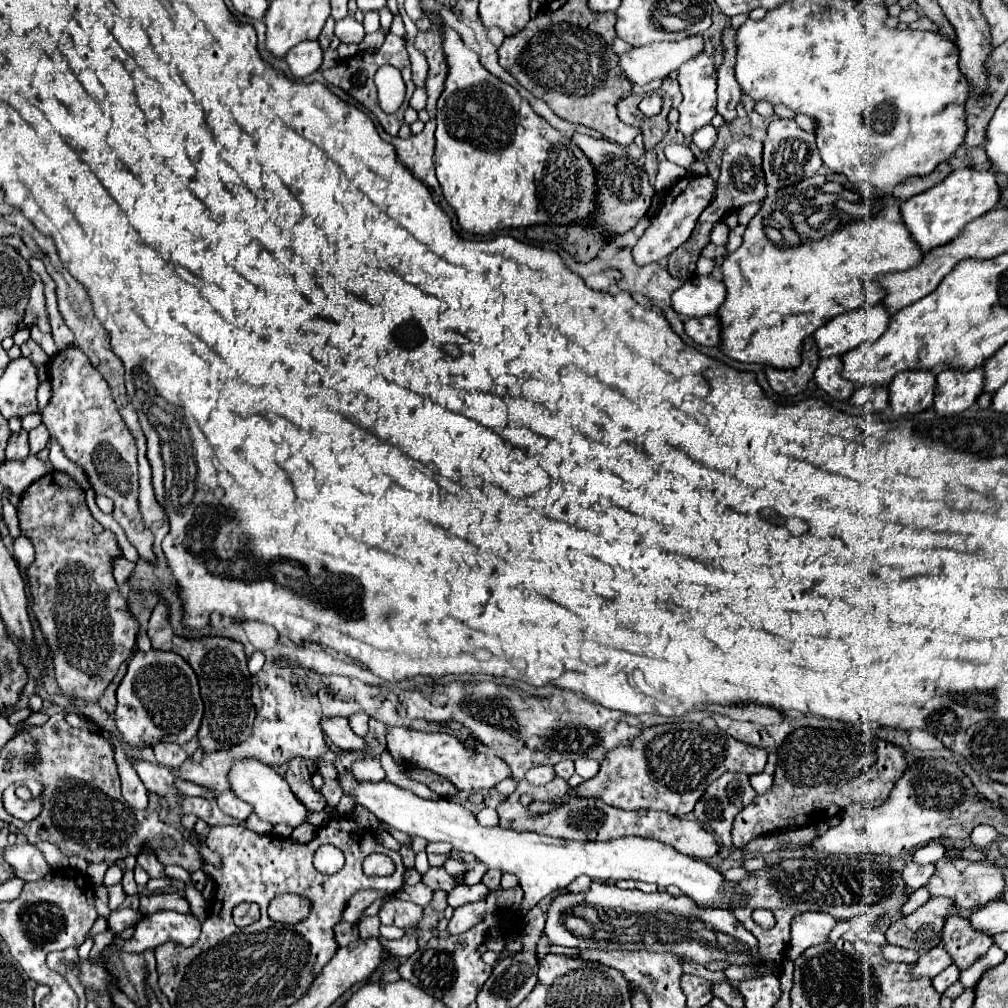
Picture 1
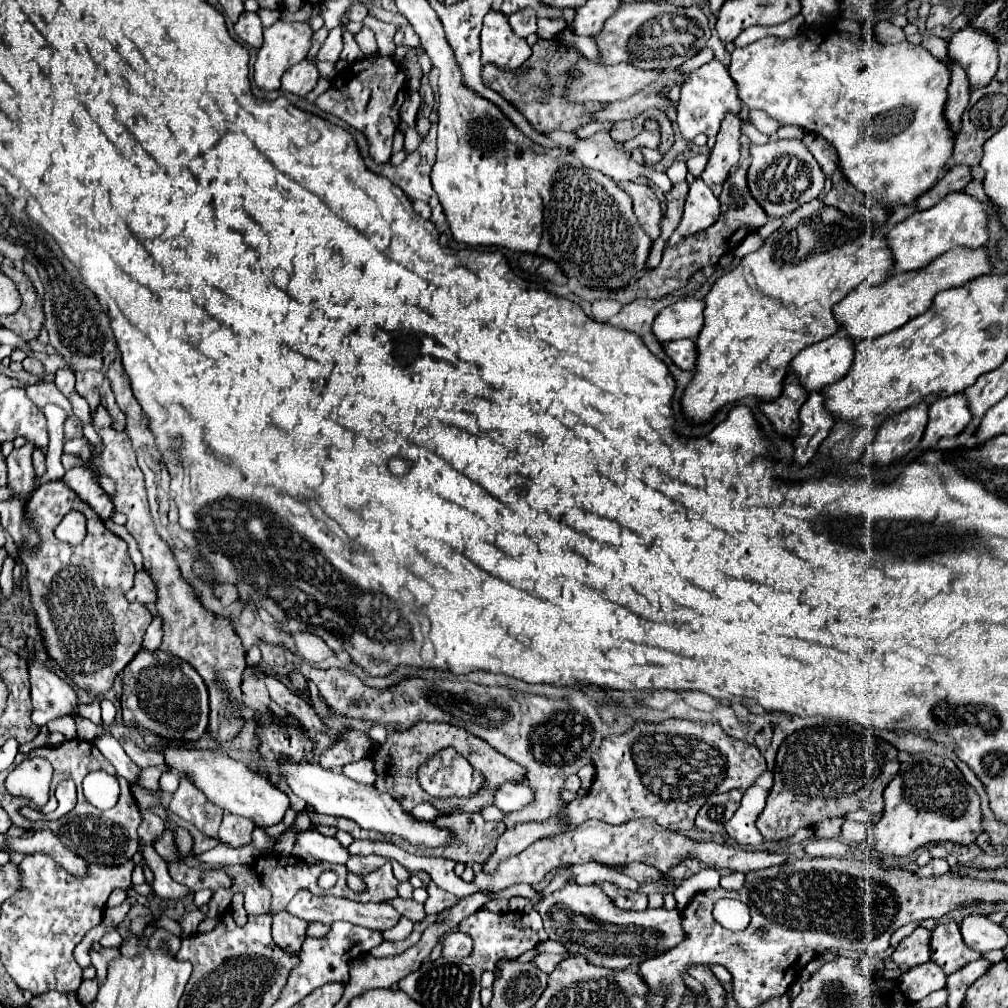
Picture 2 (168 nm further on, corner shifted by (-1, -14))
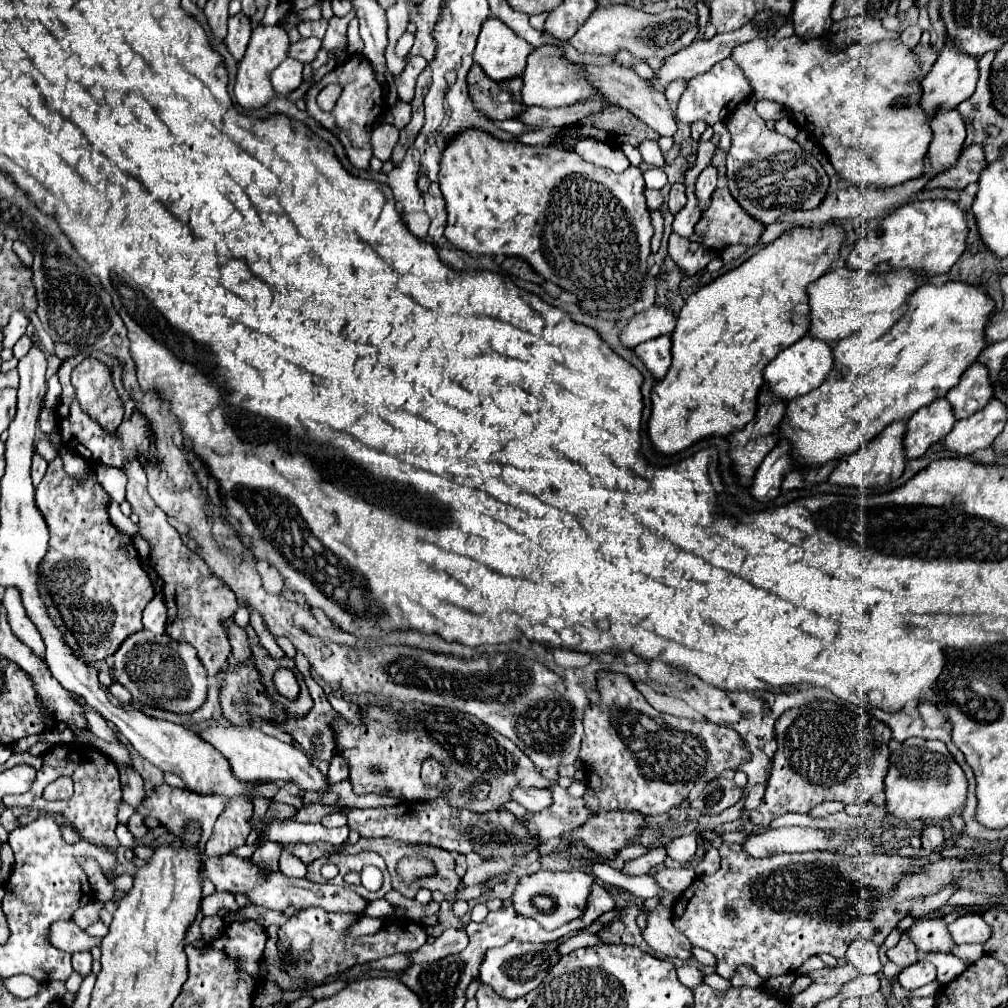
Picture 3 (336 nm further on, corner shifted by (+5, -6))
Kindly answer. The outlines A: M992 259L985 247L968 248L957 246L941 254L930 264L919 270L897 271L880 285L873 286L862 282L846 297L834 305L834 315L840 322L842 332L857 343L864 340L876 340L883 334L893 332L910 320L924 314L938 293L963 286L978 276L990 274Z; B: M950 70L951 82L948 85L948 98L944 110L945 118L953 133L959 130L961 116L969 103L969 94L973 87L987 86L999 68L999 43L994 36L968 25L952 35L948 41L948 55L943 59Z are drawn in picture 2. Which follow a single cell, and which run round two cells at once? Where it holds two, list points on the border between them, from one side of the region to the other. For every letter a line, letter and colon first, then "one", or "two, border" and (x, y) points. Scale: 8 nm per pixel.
A: one
B: two, border (948, 55), (965, 71), (971, 88)

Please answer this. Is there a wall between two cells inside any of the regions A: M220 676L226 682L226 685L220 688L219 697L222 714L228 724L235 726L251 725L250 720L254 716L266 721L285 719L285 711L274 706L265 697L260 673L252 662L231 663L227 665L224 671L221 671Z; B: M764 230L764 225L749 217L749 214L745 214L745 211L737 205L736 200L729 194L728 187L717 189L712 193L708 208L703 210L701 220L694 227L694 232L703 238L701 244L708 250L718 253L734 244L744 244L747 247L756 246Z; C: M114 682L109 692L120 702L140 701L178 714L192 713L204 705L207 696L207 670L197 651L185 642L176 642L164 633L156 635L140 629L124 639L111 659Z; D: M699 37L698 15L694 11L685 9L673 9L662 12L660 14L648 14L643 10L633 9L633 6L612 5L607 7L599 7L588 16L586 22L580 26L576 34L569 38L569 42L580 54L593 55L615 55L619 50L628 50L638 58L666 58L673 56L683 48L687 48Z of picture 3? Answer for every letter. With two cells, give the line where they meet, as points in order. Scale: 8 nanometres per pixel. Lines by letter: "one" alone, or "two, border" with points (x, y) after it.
A: one
B: one
C: two, border (114, 680), (127, 689), (133, 700)
D: one

